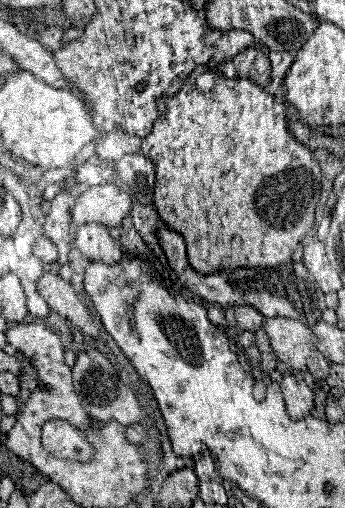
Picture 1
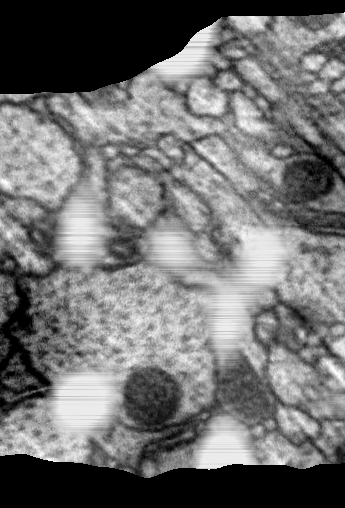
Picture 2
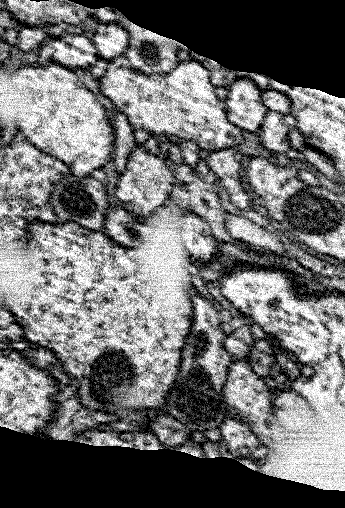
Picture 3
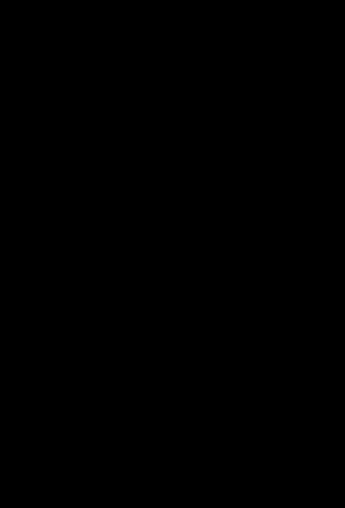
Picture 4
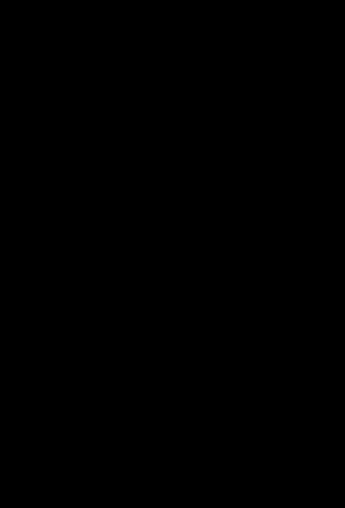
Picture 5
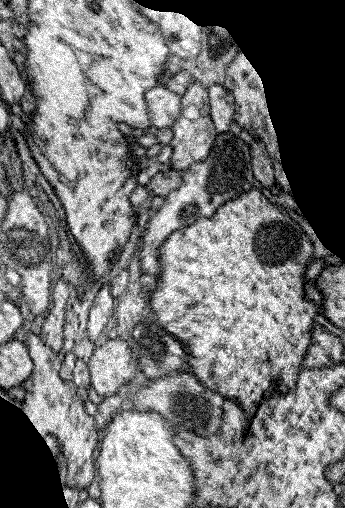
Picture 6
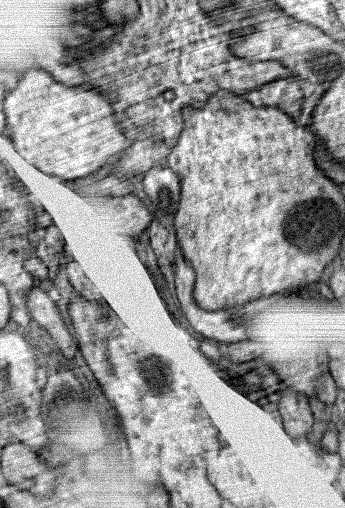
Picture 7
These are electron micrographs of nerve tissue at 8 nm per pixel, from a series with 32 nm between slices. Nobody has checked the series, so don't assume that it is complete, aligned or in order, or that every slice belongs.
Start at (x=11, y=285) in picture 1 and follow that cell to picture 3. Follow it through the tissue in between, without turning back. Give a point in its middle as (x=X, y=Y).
(x=244, y=108)

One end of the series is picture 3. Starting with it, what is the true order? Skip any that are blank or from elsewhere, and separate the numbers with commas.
3, 6, 2, 7, 1

